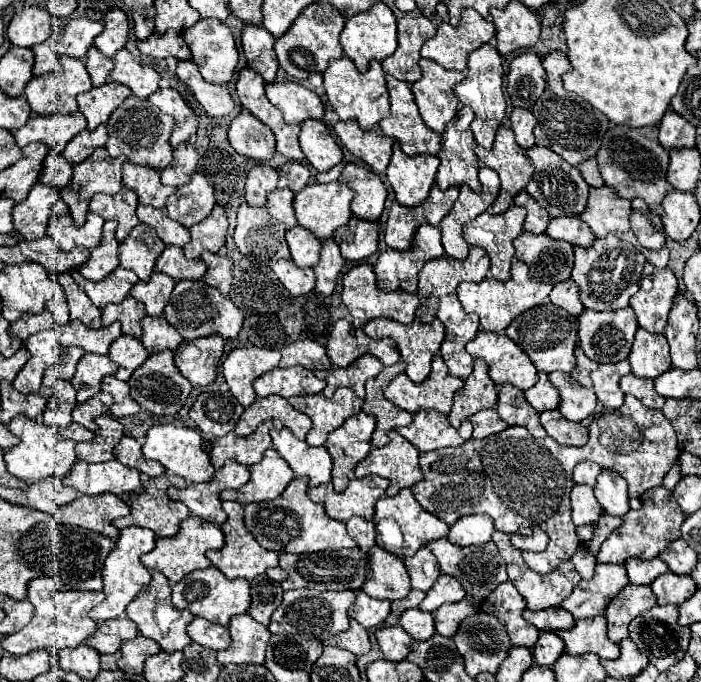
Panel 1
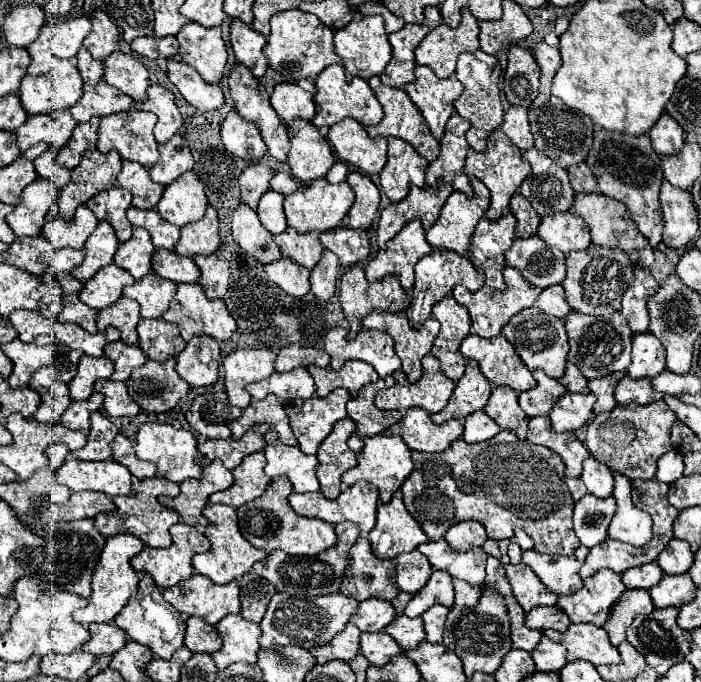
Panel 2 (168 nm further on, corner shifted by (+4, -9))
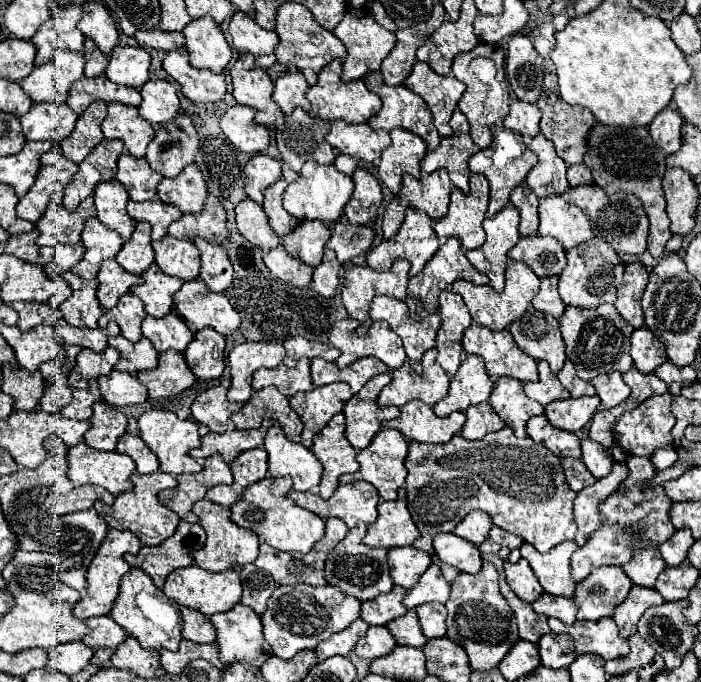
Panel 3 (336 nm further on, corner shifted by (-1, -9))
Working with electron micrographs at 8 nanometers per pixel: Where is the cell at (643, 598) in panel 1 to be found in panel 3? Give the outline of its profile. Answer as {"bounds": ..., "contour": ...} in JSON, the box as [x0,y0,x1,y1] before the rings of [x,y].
{"bounds":[613,585,663,639],"contour":[[[633,585],[629,595],[625,597],[625,601],[613,613],[613,621],[619,627],[619,635],[623,639],[629,639],[631,635],[635,635],[637,621],[645,613],[645,609],[649,609],[653,605],[661,605],[661,603],[663,603],[663,597],[655,589]]]}

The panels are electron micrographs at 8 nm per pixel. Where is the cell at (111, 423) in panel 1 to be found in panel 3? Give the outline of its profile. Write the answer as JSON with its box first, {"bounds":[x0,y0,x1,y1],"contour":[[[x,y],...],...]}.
{"bounds":[85,401,127,451],"contour":[[[99,401],[93,405],[93,417],[89,421],[91,429],[85,433],[85,443],[97,451],[115,451],[117,439],[127,429],[125,415],[119,409]]]}

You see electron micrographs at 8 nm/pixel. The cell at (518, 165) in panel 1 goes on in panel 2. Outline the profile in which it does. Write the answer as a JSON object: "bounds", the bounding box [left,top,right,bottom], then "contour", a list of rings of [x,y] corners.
{"bounds":[464,129,530,219],"contour":[[[494,129],[486,139],[486,151],[482,151],[482,153],[468,151],[464,173],[468,177],[480,179],[488,187],[488,191],[490,191],[490,207],[486,211],[486,219],[498,219],[508,209],[510,197],[518,191],[520,183],[530,173],[530,163],[522,159],[520,149],[514,147],[514,143],[502,133],[502,129]]]}

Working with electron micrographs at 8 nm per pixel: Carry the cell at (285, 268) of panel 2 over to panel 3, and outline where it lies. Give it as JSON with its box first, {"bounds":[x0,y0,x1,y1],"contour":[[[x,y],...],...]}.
{"bounds":[265,245,313,287],"contour":[[[281,245],[271,249],[265,255],[265,265],[283,283],[289,283],[293,287],[309,287],[311,285],[313,267],[309,267],[309,265],[301,263],[299,259],[291,257]]]}

